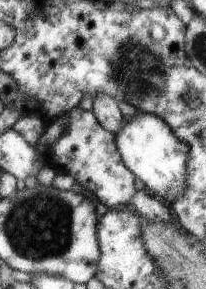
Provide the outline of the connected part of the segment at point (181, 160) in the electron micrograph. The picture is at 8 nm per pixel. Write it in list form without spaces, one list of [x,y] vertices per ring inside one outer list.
[[[137,112],[135,117],[125,118],[121,131],[114,135],[121,161],[133,173],[134,178],[143,181],[146,191],[168,205],[183,195],[187,187],[186,162],[189,159],[189,147],[185,141],[179,141],[159,117]]]

